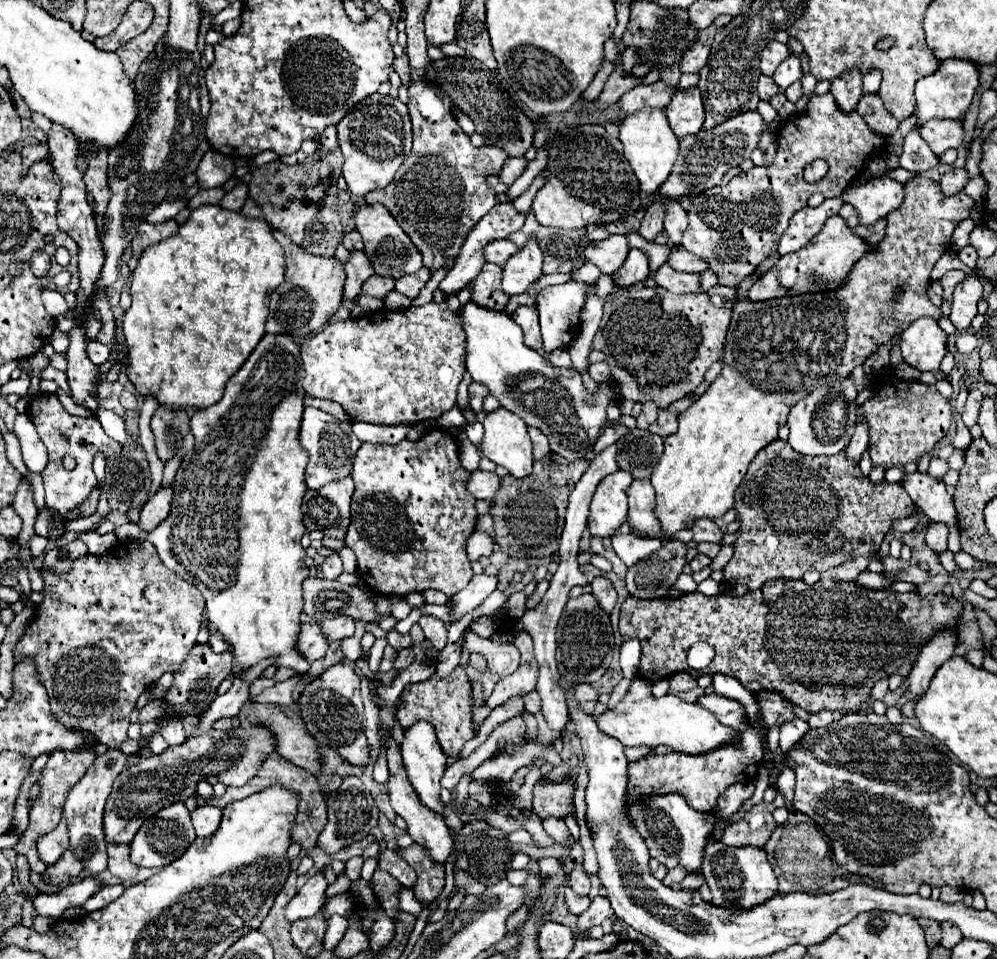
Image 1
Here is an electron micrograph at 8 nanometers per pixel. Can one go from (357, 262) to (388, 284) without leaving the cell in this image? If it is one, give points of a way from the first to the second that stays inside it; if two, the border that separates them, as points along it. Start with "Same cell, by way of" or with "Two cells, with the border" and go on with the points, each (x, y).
Two cells, with the border (358, 297), (362, 285), (372, 275), (375, 274)

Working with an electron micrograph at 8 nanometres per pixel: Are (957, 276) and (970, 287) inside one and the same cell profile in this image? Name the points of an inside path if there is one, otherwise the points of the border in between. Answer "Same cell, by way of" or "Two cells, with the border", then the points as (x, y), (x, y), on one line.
Two cells, with the border (950, 318), (955, 288), (966, 278), (966, 275)

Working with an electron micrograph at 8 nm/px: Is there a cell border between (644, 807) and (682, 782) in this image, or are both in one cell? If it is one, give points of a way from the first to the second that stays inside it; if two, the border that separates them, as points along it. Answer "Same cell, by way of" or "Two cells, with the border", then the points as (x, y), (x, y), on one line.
Two cells, with the border (634, 796), (647, 797), (653, 794), (678, 792), (681, 793), (681, 796), (685, 797), (685, 800), (694, 809), (706, 813), (713, 812)

